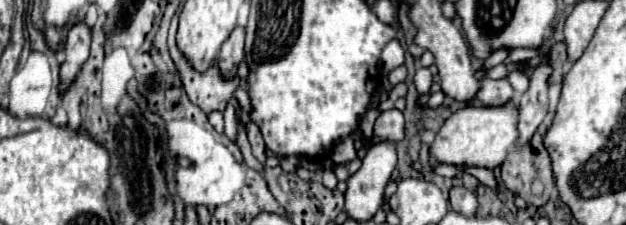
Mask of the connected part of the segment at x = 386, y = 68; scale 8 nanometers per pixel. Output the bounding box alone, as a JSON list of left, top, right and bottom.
[382,40,404,74]

